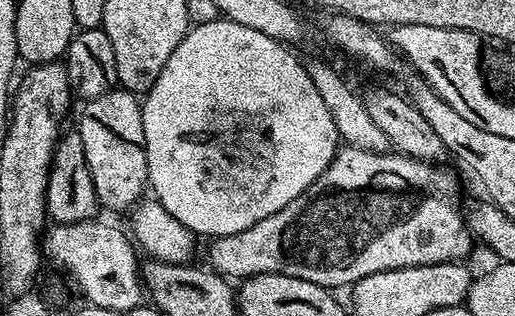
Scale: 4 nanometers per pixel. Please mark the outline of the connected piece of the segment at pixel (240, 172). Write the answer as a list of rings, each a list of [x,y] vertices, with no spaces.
[[[218,19],[211,23],[194,25],[189,33],[171,51],[171,59],[159,71],[159,79],[144,94],[141,114],[143,115],[143,139],[145,140],[145,154],[147,155],[147,171],[149,172],[148,188],[153,189],[152,196],[161,204],[183,227],[190,229],[195,235],[201,233],[205,239],[214,237],[233,237],[236,233],[247,231],[247,227],[255,227],[259,219],[267,219],[267,215],[275,215],[275,211],[283,211],[287,203],[299,199],[319,175],[331,163],[339,148],[339,138],[335,131],[335,121],[331,119],[315,83],[311,83],[311,75],[307,75],[305,65],[297,62],[297,57],[292,53],[288,44],[271,39],[263,35],[263,31],[251,31],[251,27],[243,27],[243,23],[235,23]]]

